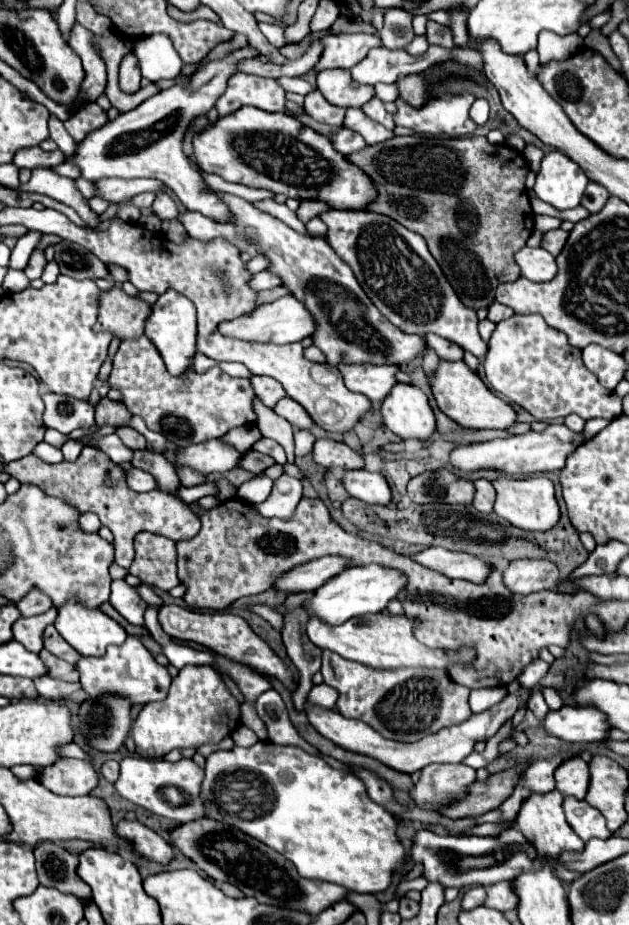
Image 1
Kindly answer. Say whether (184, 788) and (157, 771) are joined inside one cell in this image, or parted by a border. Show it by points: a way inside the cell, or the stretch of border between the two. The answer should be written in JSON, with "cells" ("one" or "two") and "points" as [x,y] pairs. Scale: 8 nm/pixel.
{"cells":"one","points":[[173,779]]}

